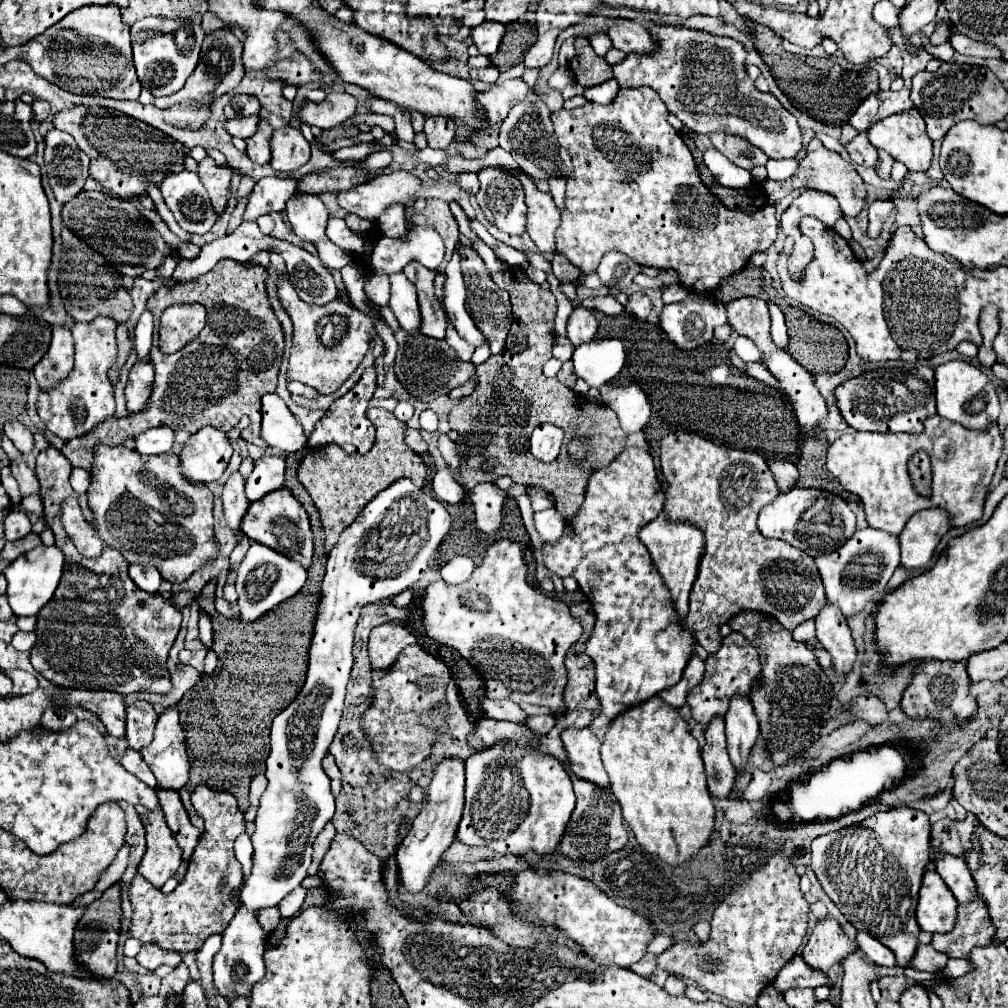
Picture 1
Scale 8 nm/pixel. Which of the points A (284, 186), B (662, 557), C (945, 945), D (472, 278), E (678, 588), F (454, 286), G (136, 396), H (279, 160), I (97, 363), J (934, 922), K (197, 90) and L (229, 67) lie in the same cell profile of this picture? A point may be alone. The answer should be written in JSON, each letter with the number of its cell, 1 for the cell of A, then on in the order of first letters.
{"A":1,"B":2,"C":3,"D":4,"E":2,"F":5,"G":6,"H":7,"I":8,"J":9,"K":10,"L":10}

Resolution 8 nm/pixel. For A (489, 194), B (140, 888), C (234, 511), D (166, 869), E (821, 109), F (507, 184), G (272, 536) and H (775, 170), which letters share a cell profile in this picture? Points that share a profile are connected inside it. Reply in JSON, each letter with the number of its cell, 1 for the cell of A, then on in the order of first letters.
{"A":1,"B":2,"C":3,"D":4,"E":5,"F":1,"G":6,"H":7}

